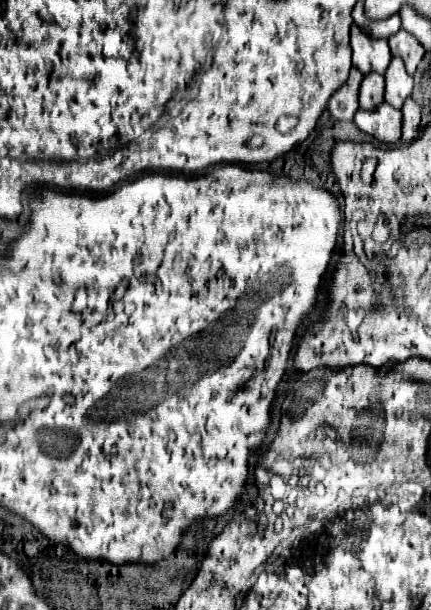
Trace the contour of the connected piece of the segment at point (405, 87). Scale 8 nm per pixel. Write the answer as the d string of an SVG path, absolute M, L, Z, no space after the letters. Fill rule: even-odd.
M394 57L384 73L384 79L386 79L386 93L384 93L384 101L390 103L392 107L400 109L404 99L410 97L412 93L412 87L414 87L414 81L412 77L406 73L402 61L398 61L398 57Z

